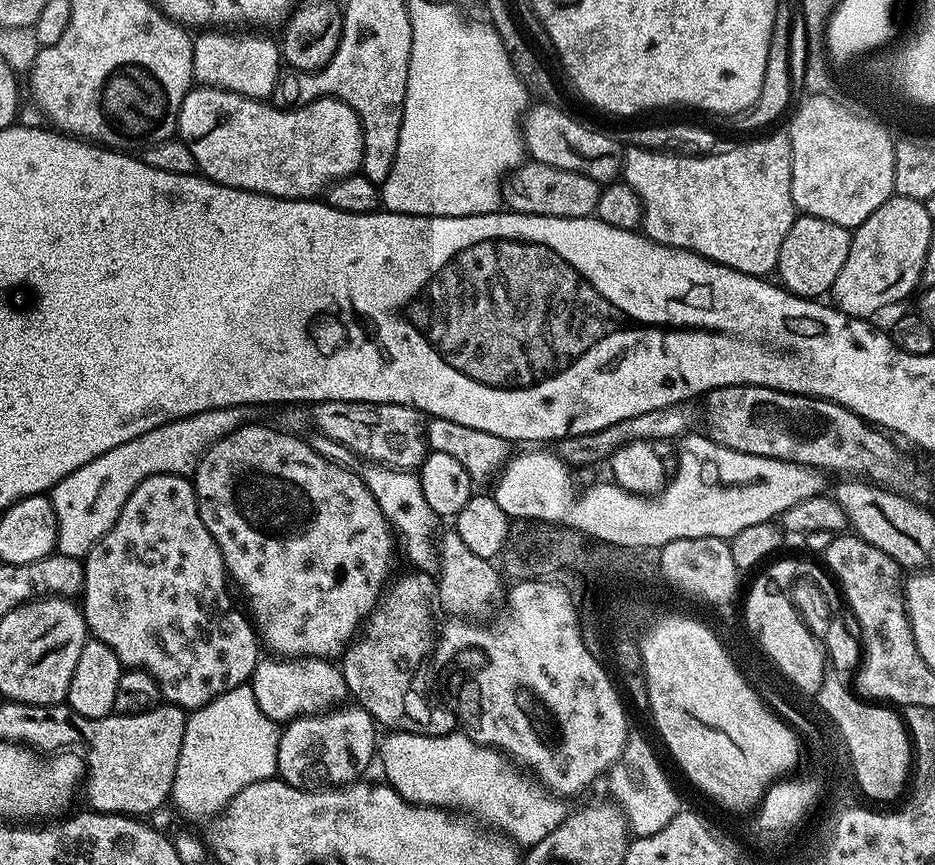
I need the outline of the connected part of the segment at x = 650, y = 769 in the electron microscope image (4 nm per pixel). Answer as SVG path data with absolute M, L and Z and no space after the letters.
M631 733L623 754L612 765L608 779L612 797L628 819L631 833L638 838L660 832L682 810L680 798L668 780L653 748L642 736Z

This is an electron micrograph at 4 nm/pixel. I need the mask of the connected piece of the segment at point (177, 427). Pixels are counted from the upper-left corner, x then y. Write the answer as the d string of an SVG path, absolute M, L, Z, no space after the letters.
M243 407L215 408L181 420L169 420L167 424L154 430L146 430L146 434L138 434L138 438L130 438L130 442L122 442L122 446L114 446L114 450L106 450L106 454L98 454L94 462L86 462L86 466L78 466L78 470L66 474L66 478L59 480L50 493L56 515L56 552L62 556L77 558L87 556L88 551L112 529L118 514L122 514L122 506L126 506L130 494L134 494L139 484L158 474L191 477L208 448L245 423L244 412Z

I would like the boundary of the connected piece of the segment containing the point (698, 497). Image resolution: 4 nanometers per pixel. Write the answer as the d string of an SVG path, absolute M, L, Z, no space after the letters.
M689 434L679 441L678 459L676 464L676 473L672 472L670 479L659 492L655 495L640 495L639 492L628 492L622 489L615 482L607 482L608 484L592 484L584 493L581 494L580 500L576 497L576 488L572 485L572 480L568 477L570 473L569 465L565 464L559 456L548 452L524 452L521 456L513 455L511 459L505 463L502 471L495 477L496 489L494 495L498 506L502 506L502 510L509 517L528 518L531 517L537 521L547 521L549 517L553 521L563 521L565 525L571 528L577 528L585 532L587 536L593 536L597 540L604 540L608 544L616 544L620 547L626 546L650 546L663 548L664 545L674 542L678 538L706 538L707 536L722 536L731 538L734 534L738 534L738 530L746 530L746 526L758 526L759 524L767 524L775 518L783 517L786 510L790 510L790 506L798 506L798 502L802 502L806 498L814 498L821 495L825 491L824 479L826 479L823 471L815 468L807 468L804 464L795 464L789 460L779 460L778 458L766 458L765 456L755 456L754 454L746 454L739 452L733 448L728 448L725 444L717 444L715 440L707 435L696 436L697 434Z

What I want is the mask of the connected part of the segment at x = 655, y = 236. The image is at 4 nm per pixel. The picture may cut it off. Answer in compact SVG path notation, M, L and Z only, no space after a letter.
M784 134L764 136L761 140L752 140L749 144L728 148L725 152L715 150L703 156L685 156L673 154L668 150L652 151L646 148L629 147L622 156L622 180L623 183L631 186L640 199L643 235L671 248L684 248L688 252L696 252L699 256L706 257L707 260L713 260L722 266L730 266L742 274L751 276L767 277L776 272L776 263L778 254L782 250L782 242L786 242L786 234L790 234L790 226L796 221L798 215L798 209L792 197L792 141Z

